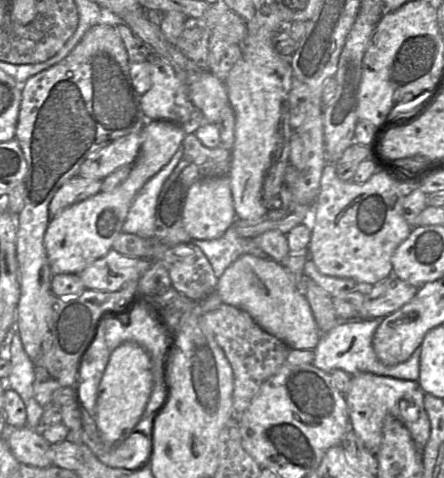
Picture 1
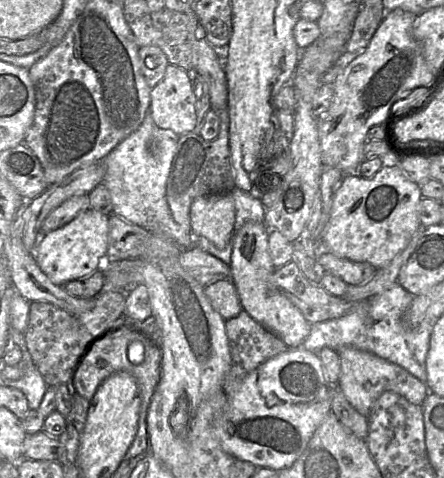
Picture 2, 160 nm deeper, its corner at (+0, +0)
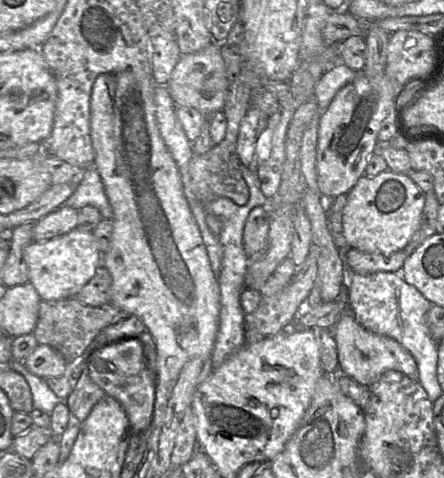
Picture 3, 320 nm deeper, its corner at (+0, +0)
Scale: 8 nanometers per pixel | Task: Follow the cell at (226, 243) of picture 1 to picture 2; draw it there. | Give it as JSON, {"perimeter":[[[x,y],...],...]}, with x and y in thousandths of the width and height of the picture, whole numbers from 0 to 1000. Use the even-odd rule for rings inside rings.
{"perimeter":[[[333,236],[315,266],[234,331],[230,343],[236,362],[230,385],[248,402],[252,448],[329,479],[345,492],[381,498],[408,519],[446,515],[453,523],[516,554],[536,483],[556,464],[595,467],[597,437],[583,414],[563,402],[529,395],[523,402],[529,467],[505,519],[493,521],[468,500],[437,496],[432,485],[417,485],[390,458],[374,418],[374,381],[396,320],[399,295],[401,285],[394,278],[358,268],[340,238]]]}

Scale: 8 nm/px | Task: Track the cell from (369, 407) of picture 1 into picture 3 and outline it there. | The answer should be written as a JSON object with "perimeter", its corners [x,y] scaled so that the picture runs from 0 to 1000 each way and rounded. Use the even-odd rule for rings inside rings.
{"perimeter":[[[786,646],[759,669],[750,701],[759,722],[764,770],[797,797],[836,810],[863,780],[876,774],[892,774],[928,793],[941,793],[939,762],[926,738],[896,713],[818,684]]]}

